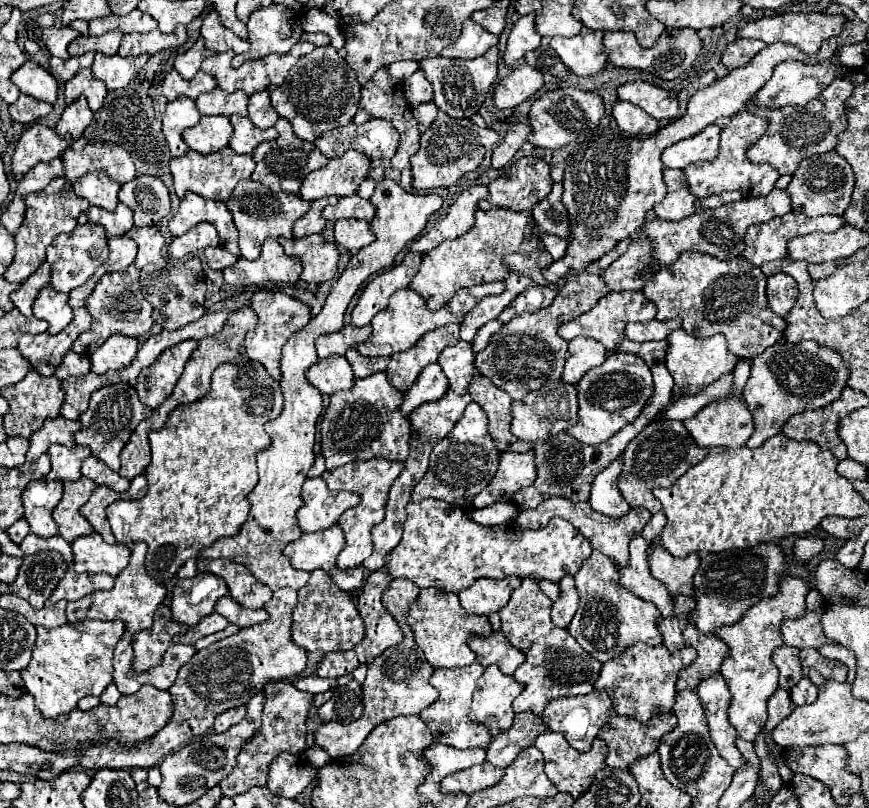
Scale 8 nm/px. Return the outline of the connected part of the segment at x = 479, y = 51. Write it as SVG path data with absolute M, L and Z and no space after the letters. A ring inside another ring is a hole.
M467 19L463 23L463 31L459 35L457 41L453 41L451 45L447 45L441 55L443 57L461 57L461 59L475 59L479 55L483 55L491 45L497 45L499 37L485 31L485 27L481 27L479 23L473 23L471 19Z

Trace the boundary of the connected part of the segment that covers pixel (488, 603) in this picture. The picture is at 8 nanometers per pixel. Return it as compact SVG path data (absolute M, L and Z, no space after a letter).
M477 579L465 591L459 591L459 599L465 611L471 615L491 615L505 607L511 599L515 587L521 585L521 579Z

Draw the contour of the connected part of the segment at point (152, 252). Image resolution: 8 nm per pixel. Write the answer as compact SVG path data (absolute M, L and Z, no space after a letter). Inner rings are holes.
M155 226L151 227L133 227L125 233L127 237L131 237L138 245L138 253L135 259L135 265L141 269L143 265L154 264L159 269L166 268L166 260L161 255L161 249L165 245L165 239L161 235L161 231Z

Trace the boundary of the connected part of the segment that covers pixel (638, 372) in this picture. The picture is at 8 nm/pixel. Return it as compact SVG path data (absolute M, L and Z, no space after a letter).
M609 353L605 363L591 369L577 385L579 391L579 423L567 429L567 435L585 443L597 445L605 443L611 435L627 427L641 415L641 409L649 403L653 395L653 377L645 361L637 355Z

